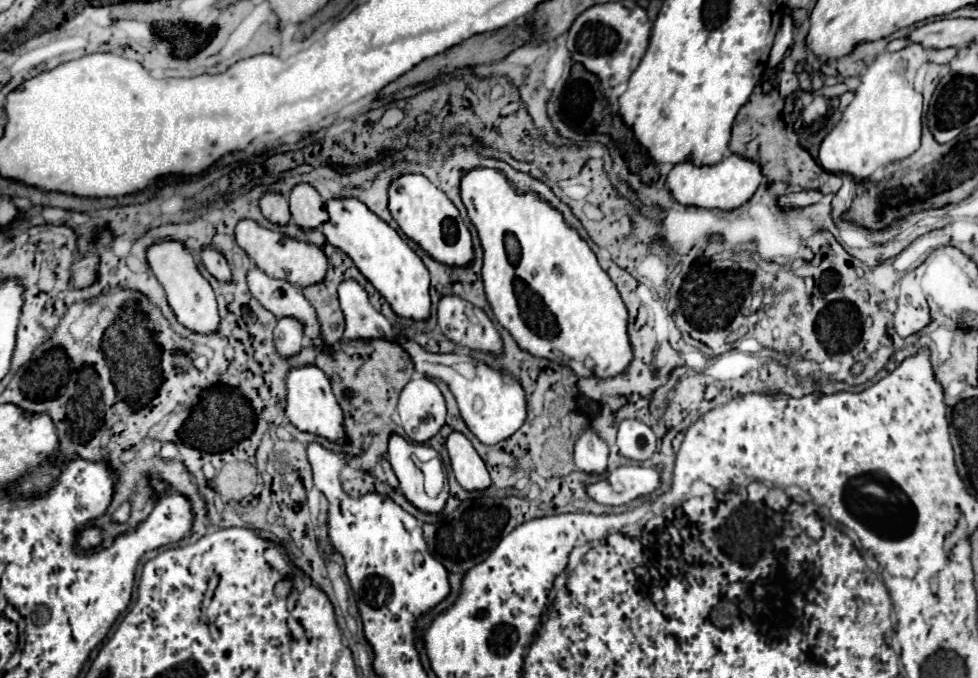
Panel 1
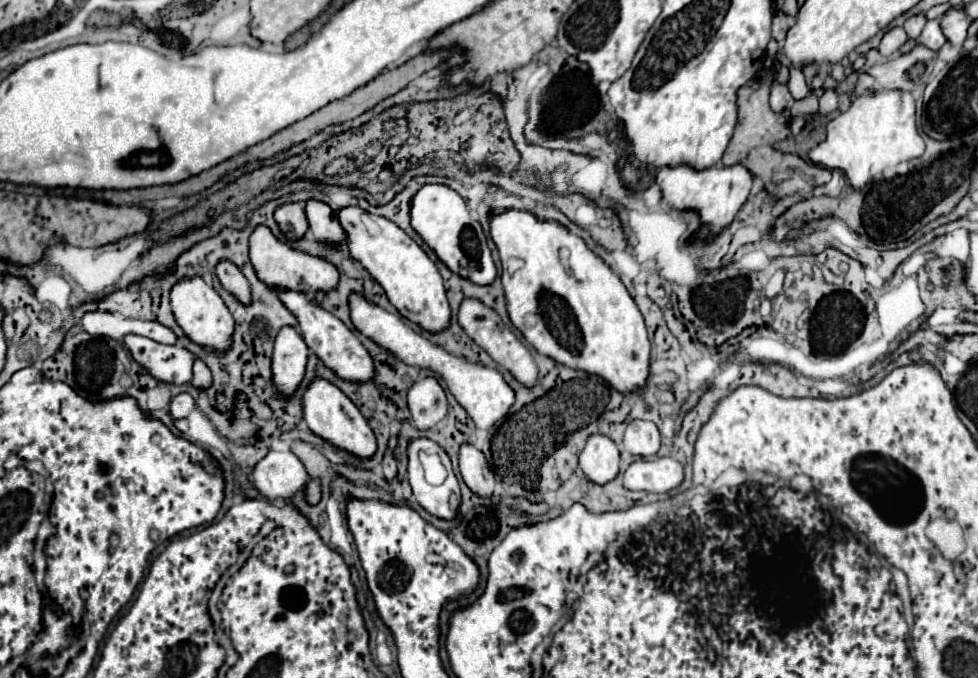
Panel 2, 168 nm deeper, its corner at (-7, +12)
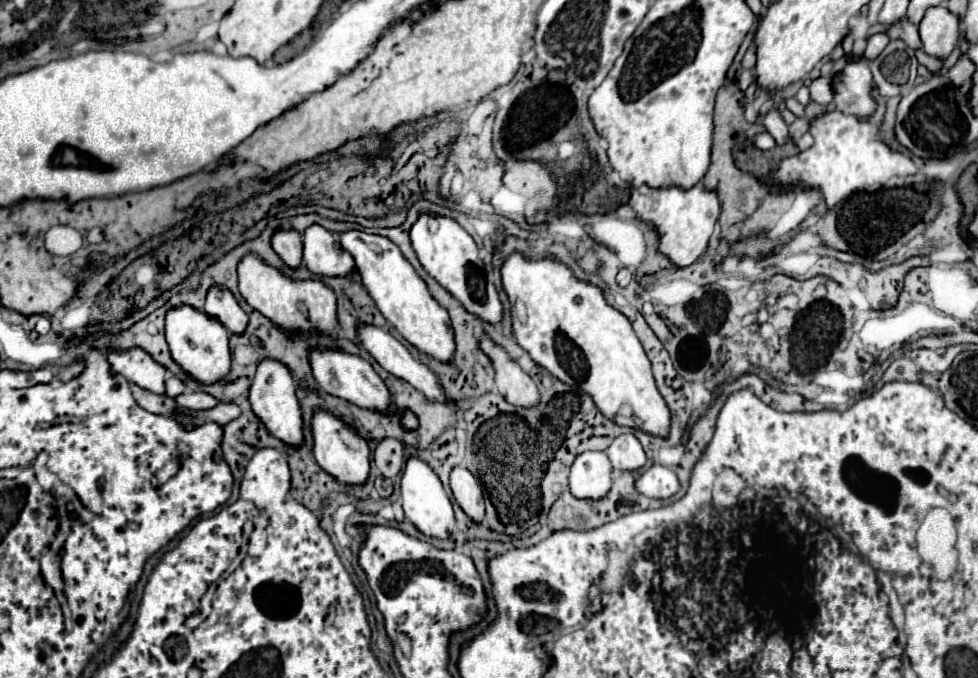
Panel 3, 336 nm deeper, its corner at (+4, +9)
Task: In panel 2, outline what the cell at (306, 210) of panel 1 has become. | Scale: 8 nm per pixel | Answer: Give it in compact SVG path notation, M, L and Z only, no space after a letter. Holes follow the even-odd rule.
M309 199L309 201L305 201L305 213L307 213L309 229L317 241L339 243L345 237L341 225L339 225L337 213L333 213L333 209L327 203Z

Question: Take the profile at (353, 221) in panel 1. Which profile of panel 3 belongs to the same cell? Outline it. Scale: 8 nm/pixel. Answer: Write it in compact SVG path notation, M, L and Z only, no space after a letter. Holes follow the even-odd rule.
M360 230L340 234L340 244L348 250L356 262L358 276L374 298L382 316L420 352L440 360L450 362L456 352L456 342L450 326L448 312L430 296L424 280L416 274L412 264L400 254L398 246L384 236L366 234Z

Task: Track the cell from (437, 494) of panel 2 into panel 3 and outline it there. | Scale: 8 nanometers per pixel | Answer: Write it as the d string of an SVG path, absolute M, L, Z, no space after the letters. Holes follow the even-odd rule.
M410 458L406 462L404 474L402 474L402 506L404 506L404 514L406 518L426 536L430 538L438 538L438 540L446 540L452 530L454 530L454 510L452 504L438 480L438 476L434 474L434 470L418 460L418 458Z

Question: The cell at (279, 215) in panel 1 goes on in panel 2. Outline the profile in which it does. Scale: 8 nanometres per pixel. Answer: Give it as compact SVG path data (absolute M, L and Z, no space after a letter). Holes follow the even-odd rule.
M285 203L285 205L277 207L275 221L279 223L281 231L289 239L299 239L309 229L307 217L305 217L305 211L303 211L303 203Z

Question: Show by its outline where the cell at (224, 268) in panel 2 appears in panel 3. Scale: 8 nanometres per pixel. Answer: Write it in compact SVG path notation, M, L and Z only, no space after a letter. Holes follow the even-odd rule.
M220 286L210 288L204 304L204 314L216 318L230 334L244 334L248 326L246 312L238 306L234 296Z

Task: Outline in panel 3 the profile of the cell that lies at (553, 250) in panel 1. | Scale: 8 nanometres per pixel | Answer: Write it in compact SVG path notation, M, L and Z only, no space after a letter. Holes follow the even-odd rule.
M512 254L512 256L508 256L506 264L502 266L502 286L504 286L504 290L506 290L508 298L510 298L510 304L512 304L512 328L514 328L514 336L516 336L518 344L530 354L530 358L532 358L536 364L540 364L542 368L546 368L546 370L548 370L550 374L554 374L560 382L564 382L564 384L568 384L568 386L572 386L572 388L578 388L578 390L590 394L592 400L594 400L594 404L596 404L596 408L598 408L608 420L612 420L612 422L616 422L616 424L620 424L620 426L628 426L628 428L632 428L632 430L642 430L642 432L648 432L648 434L652 434L652 436L668 438L668 434L670 434L670 408L668 408L666 400L662 398L662 394L660 394L658 388L656 388L656 382L654 382L654 376L652 376L652 368L650 368L650 360L648 360L648 356L644 354L644 348L642 348L636 332L632 330L632 324L628 322L628 318L626 318L624 314L620 314L616 308L612 308L612 306L606 304L600 288L576 280L574 274L570 272L570 268L566 268L562 262L556 262L556 260L552 260L552 258L544 258L544 260L532 262L532 260L526 260L522 254Z

